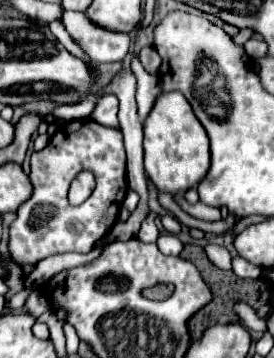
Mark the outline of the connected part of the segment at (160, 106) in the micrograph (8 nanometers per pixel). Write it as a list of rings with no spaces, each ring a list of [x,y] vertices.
[[[162,93],[143,123],[144,169],[158,191],[178,195],[196,187],[210,169],[210,145],[202,123],[182,93]]]

